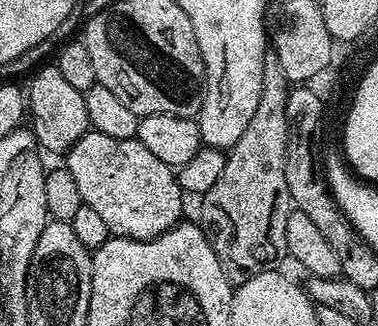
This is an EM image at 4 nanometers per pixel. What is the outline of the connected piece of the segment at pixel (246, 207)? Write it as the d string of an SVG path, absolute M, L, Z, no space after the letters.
M269 66L258 109L254 109L246 133L242 133L227 152L226 169L222 169L218 181L214 181L199 200L199 226L203 227L226 277L234 285L250 281L250 277L263 271L279 268L279 263L288 255L286 221L294 210L290 189L286 189L290 142L286 101L289 90L289 81L280 68Z

